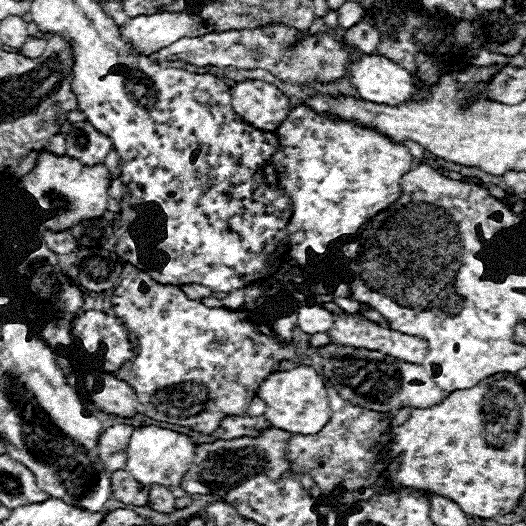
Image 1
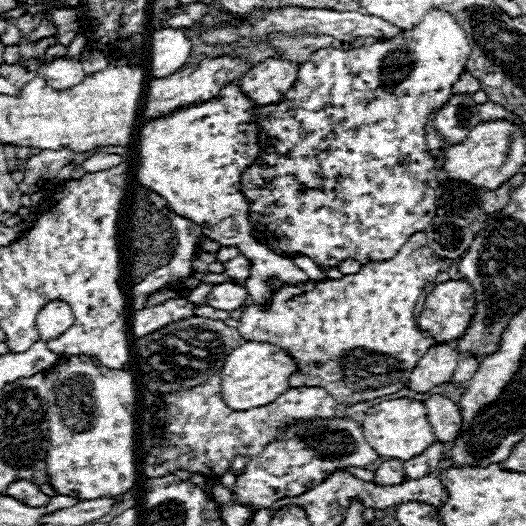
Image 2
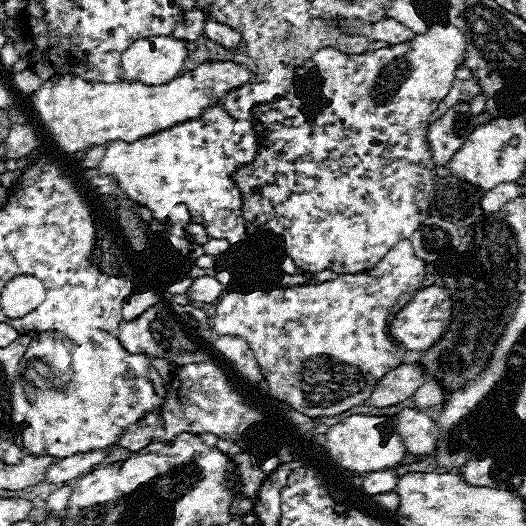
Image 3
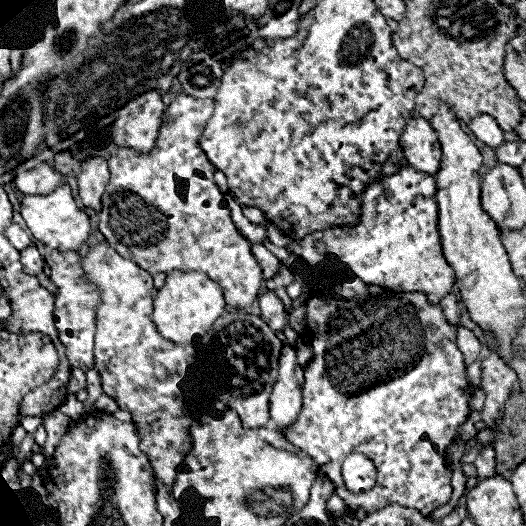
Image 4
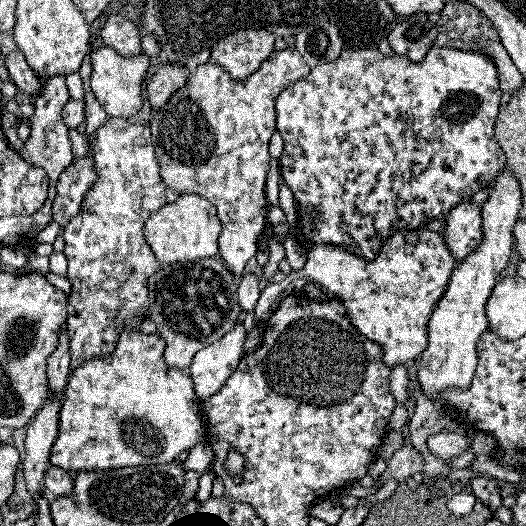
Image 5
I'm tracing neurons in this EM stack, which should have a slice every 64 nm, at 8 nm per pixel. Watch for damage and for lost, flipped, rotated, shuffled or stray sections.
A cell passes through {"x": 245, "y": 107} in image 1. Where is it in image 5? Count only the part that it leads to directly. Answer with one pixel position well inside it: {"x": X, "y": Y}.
{"x": 463, "y": 230}

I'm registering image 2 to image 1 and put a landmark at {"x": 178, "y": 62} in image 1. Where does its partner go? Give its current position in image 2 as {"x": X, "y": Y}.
{"x": 358, "y": 33}

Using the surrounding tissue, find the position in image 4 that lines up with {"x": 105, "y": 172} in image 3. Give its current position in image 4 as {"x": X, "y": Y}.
{"x": 434, "y": 295}

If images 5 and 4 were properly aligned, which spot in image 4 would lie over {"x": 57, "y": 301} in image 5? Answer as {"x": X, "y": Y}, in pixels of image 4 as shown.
{"x": 120, "y": 433}

